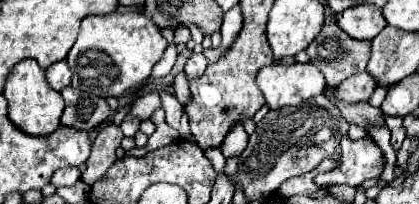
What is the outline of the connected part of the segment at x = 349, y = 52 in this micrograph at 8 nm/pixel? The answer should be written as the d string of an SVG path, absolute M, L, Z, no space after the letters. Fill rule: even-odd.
M327 23L317 39L307 47L313 65L325 75L327 83L337 87L339 81L365 71L369 61L369 41L355 41L335 23Z

